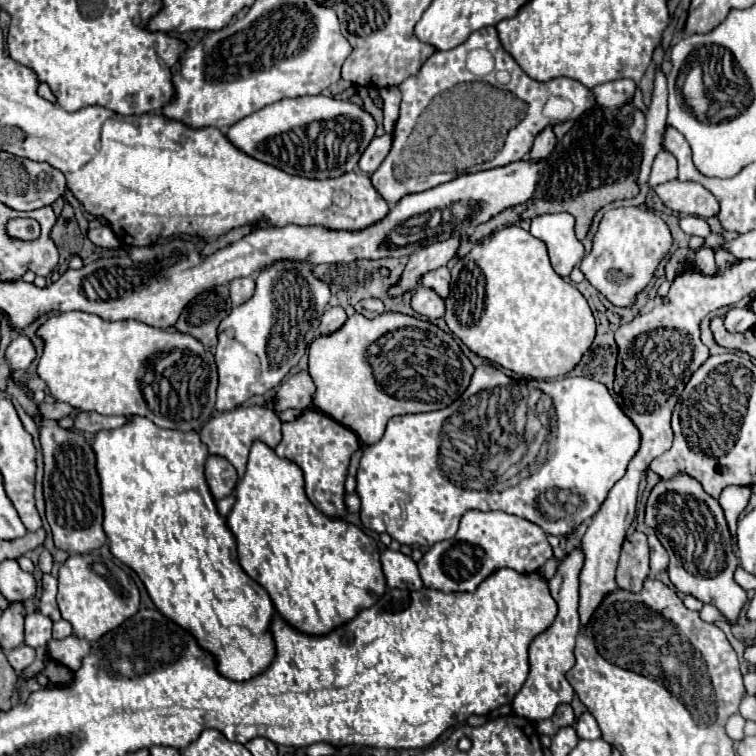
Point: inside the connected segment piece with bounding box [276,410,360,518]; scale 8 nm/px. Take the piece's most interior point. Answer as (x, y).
(319, 446)

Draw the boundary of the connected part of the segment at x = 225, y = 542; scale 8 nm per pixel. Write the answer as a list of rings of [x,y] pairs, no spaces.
[[[132,416],[130,422],[122,428],[116,430],[102,430],[96,434],[96,438],[92,440],[92,448],[96,452],[96,468],[100,474],[100,486],[102,486],[102,506],[104,506],[104,532],[108,536],[108,544],[110,544],[110,552],[126,566],[130,566],[140,580],[144,582],[152,602],[156,604],[156,608],[168,616],[170,620],[174,620],[178,626],[186,628],[196,640],[200,648],[206,648],[206,652],[210,652],[214,656],[214,660],[218,660],[218,672],[222,672],[222,676],[226,676],[228,680],[250,680],[250,676],[258,676],[258,672],[266,672],[266,668],[270,668],[270,660],[274,660],[274,640],[270,640],[270,616],[276,616],[274,604],[268,596],[268,592],[256,584],[238,564],[238,556],[236,556],[236,538],[230,532],[226,518],[220,516],[218,508],[216,508],[216,500],[210,494],[210,488],[206,484],[204,478],[204,462],[208,458],[208,450],[206,446],[200,442],[196,432],[178,432],[178,430],[162,430],[158,426],[154,426],[150,420],[140,418],[140,416]]]

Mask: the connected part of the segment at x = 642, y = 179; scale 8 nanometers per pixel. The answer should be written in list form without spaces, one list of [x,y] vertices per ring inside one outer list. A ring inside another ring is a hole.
[[[658,70],[654,80],[654,92],[652,92],[652,104],[646,114],[646,132],[642,142],[642,162],[638,170],[638,184],[646,184],[650,176],[650,166],[656,158],[656,154],[662,150],[664,130],[666,130],[666,76]]]

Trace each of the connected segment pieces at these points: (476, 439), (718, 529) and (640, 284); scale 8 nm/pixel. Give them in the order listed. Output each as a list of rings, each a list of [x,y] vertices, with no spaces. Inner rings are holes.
[[[484,364],[476,368],[468,390],[452,404],[454,410],[444,408],[426,414],[394,416],[388,422],[380,442],[366,446],[366,452],[362,454],[360,468],[356,474],[358,480],[356,492],[362,500],[360,518],[364,528],[374,530],[378,534],[388,532],[394,540],[406,546],[430,548],[440,540],[452,538],[458,530],[460,518],[468,510],[480,510],[480,512],[502,510],[508,514],[516,514],[538,524],[546,534],[554,534],[554,536],[566,536],[584,520],[590,520],[594,512],[598,512],[598,508],[602,506],[602,500],[606,500],[606,492],[610,492],[610,488],[626,474],[630,460],[636,456],[640,448],[640,432],[636,424],[622,412],[622,408],[618,406],[618,402],[612,398],[612,394],[602,382],[590,378],[572,378],[572,376],[564,376],[548,382],[542,380],[542,384],[538,384],[538,388],[542,390],[538,400],[532,396],[536,390],[534,384],[536,380],[528,382],[514,378],[510,378],[510,384],[502,384],[502,372],[492,364]],[[548,398],[552,398],[554,404],[550,404],[550,408],[542,408],[542,412],[546,412],[546,444],[550,442],[548,456],[546,452],[542,452],[544,456],[542,460],[546,462],[534,476],[522,480],[514,488],[508,488],[512,486],[510,482],[514,478],[518,478],[520,474],[524,478],[528,472],[528,464],[518,464],[518,458],[522,454],[514,456],[518,448],[510,446],[518,442],[518,434],[514,436],[514,420],[526,420],[526,416],[530,416],[530,412],[538,408],[538,402],[542,400],[546,404]]]
[[[678,474],[672,480],[660,480],[652,488],[646,504],[646,526],[654,530],[670,554],[668,576],[674,588],[704,604],[716,606],[730,624],[736,622],[740,609],[747,604],[748,594],[734,580],[740,560],[734,552],[734,542],[720,504],[708,496],[694,478]]]
[[[608,210],[592,238],[592,250],[580,262],[586,280],[604,294],[614,306],[632,308],[636,294],[642,292],[652,280],[660,262],[670,254],[672,234],[666,222],[644,210]]]

